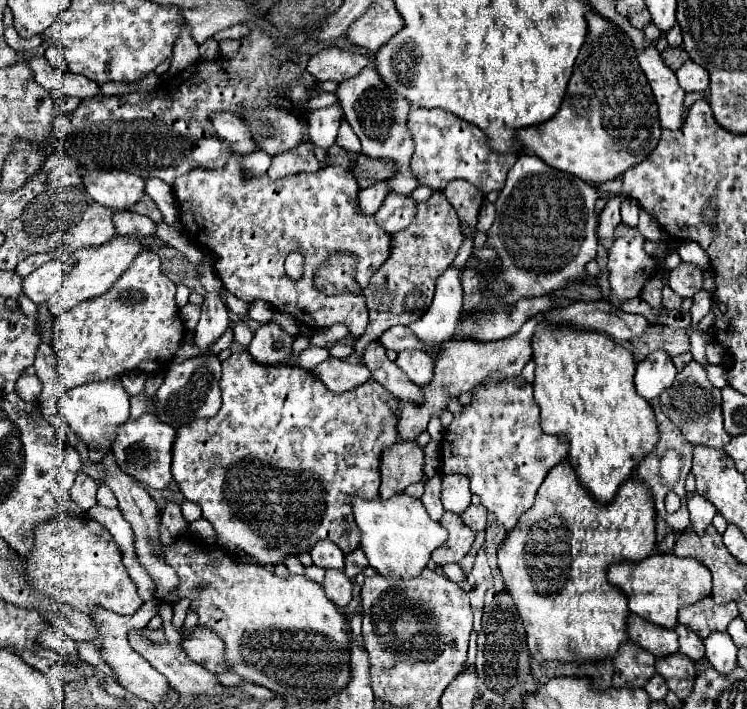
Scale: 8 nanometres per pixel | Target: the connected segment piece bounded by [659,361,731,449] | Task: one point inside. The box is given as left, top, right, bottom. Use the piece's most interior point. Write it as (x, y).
(692, 403)

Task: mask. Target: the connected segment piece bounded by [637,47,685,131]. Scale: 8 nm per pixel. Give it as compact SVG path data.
M655 47L637 51L637 61L653 89L659 121L663 129L679 129L683 125L683 97L685 91L679 87L675 73L661 61L661 55Z

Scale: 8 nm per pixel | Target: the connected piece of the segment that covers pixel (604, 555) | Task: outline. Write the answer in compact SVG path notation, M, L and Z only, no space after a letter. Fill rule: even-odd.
M569 461L555 465L541 489L535 503L525 511L519 523L507 533L497 551L497 565L505 579L505 589L511 593L517 613L527 631L529 653L537 661L593 661L611 657L621 641L627 641L625 621L629 615L627 597L607 581L607 567L619 561L641 561L655 551L655 509L649 489L637 479L621 485L611 503L595 501L577 479Z

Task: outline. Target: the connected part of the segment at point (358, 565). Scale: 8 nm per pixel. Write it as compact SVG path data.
M357 547L353 553L347 553L347 555L345 555L345 569L343 569L343 573L345 573L349 579L355 579L355 575L361 573L367 565L369 565L369 563L367 563L367 557L365 557L363 549Z

